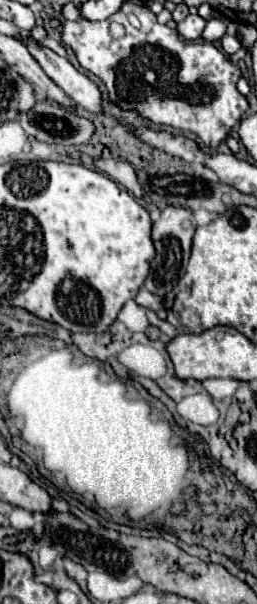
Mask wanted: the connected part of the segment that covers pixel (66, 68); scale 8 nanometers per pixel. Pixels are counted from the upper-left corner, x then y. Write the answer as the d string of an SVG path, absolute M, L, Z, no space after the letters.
M21 37L23 45L29 49L33 59L41 65L41 69L59 85L77 105L99 113L101 111L101 93L97 85L79 73L65 57L59 57L51 49L45 49L31 37Z

